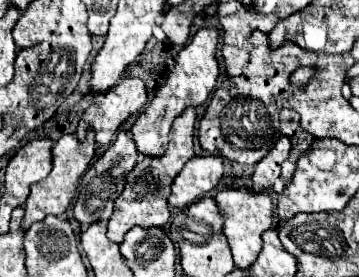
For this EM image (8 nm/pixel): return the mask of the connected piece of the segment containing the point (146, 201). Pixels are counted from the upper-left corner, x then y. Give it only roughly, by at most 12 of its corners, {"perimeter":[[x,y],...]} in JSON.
{"perimeter":[[196,110],[174,120],[164,158],[140,158],[114,202],[108,238],[164,228],[172,178],[194,156]]}

